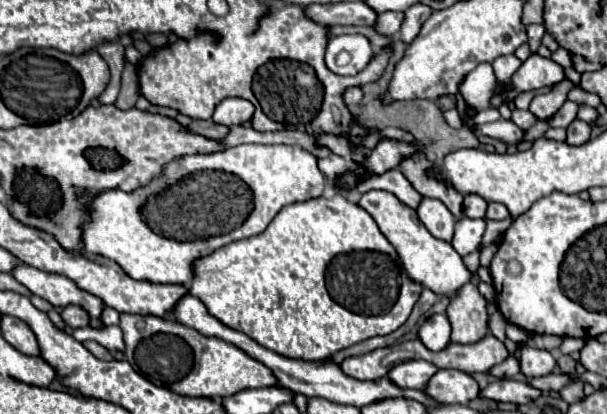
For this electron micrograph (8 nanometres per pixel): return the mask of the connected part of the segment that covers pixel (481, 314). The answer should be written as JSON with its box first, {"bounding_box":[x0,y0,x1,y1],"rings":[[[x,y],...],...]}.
{"bounding_box":[446,282,488,344],"rings":[[[472,282],[460,288],[460,292],[450,300],[446,314],[452,324],[452,342],[472,344],[482,340],[488,332],[486,300]]]}

